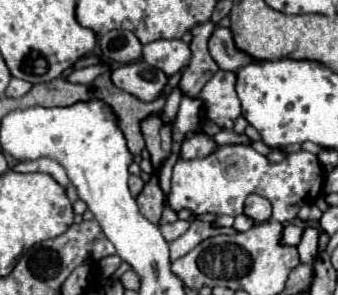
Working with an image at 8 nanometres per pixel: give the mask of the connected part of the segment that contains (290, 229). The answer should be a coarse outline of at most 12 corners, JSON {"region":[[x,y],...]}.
{"region":[[287,223],[283,243],[297,245],[303,235],[303,227]]}

